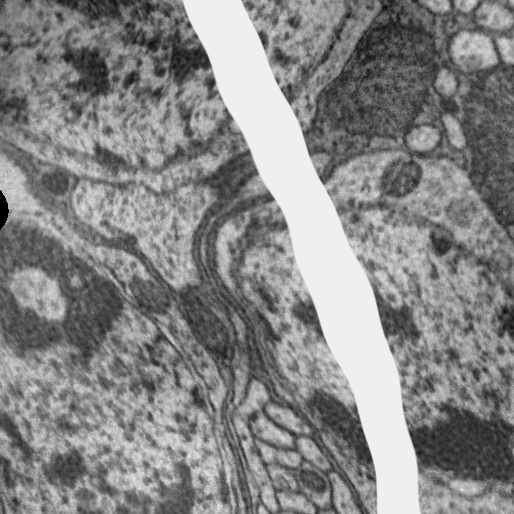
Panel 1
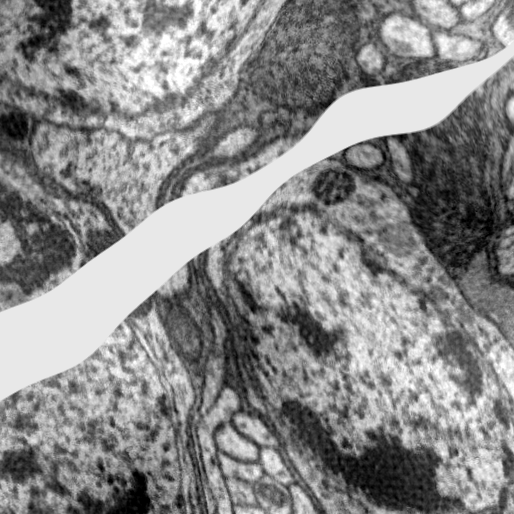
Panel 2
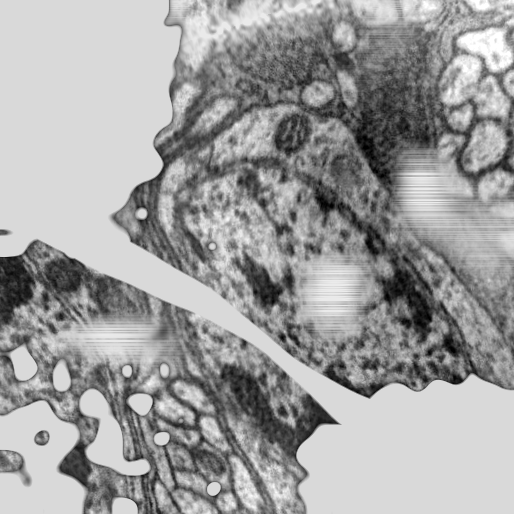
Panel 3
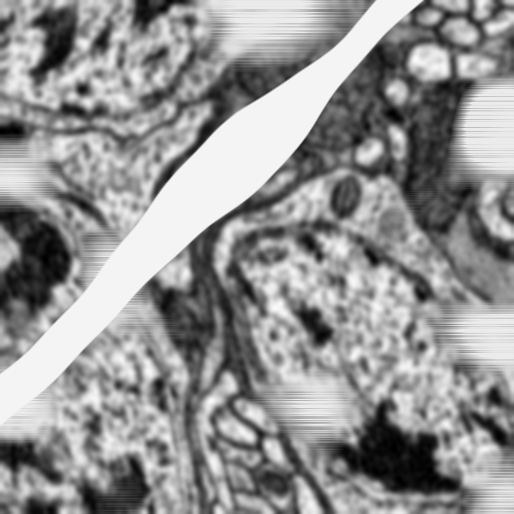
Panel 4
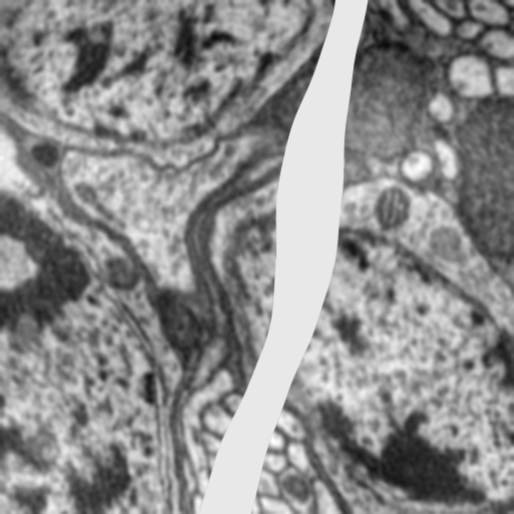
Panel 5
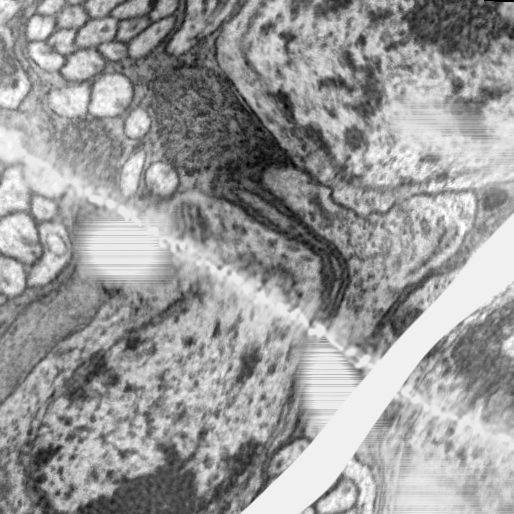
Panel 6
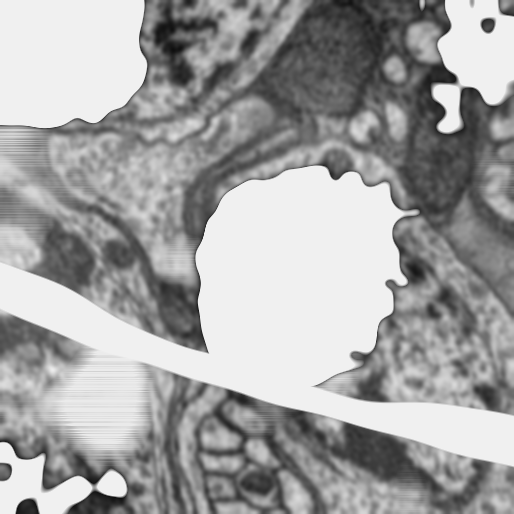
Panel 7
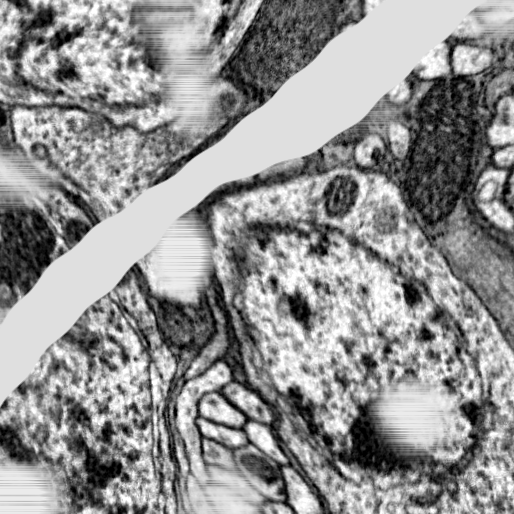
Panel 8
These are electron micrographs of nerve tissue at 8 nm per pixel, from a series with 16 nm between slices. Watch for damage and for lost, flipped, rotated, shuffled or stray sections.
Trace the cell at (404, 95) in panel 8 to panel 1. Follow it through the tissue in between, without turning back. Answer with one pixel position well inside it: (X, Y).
(445, 82)

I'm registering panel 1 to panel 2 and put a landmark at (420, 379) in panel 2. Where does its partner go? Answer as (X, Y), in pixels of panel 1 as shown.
(488, 352)

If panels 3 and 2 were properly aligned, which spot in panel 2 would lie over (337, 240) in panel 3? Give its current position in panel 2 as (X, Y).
(388, 299)

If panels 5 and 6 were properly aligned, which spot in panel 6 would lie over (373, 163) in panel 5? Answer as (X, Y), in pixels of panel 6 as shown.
(209, 177)

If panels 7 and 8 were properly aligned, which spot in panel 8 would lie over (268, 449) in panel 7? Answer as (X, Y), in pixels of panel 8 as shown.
(272, 440)

